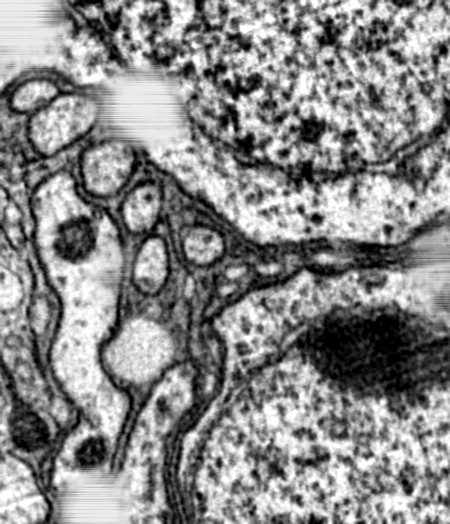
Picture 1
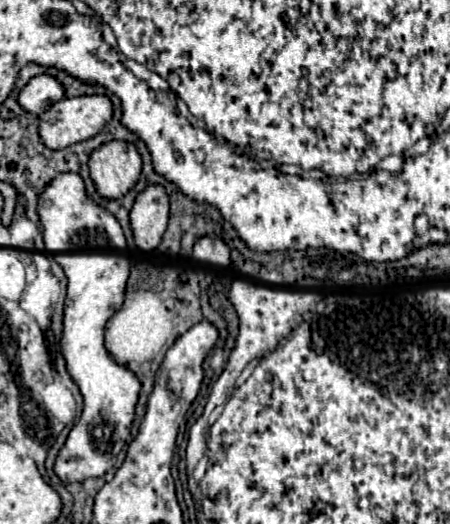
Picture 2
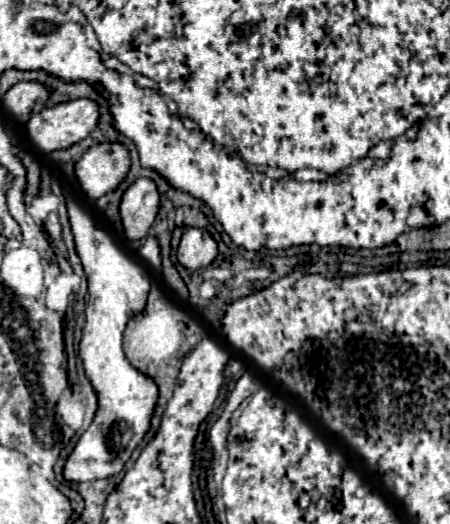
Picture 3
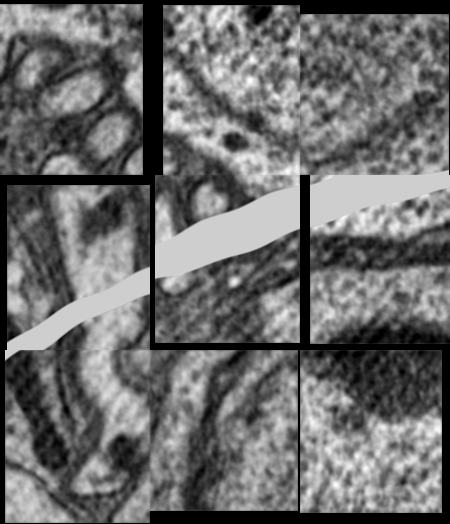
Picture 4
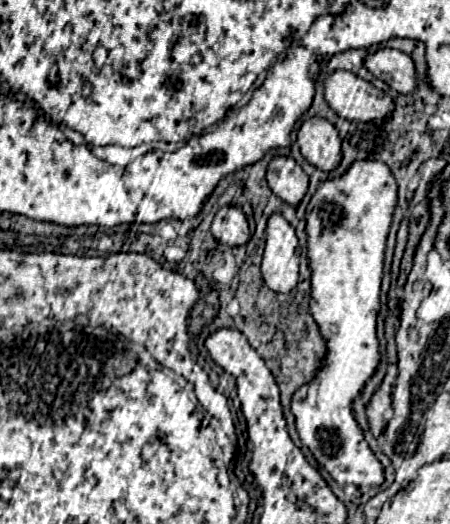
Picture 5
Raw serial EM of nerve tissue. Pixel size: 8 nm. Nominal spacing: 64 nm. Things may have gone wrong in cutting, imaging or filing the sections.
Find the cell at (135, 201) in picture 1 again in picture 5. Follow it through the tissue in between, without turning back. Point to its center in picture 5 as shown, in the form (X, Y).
(286, 180)

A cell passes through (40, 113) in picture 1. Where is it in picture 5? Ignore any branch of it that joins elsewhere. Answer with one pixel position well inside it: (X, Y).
(351, 98)

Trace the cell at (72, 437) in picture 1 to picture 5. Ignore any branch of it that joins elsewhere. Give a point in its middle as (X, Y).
(347, 220)

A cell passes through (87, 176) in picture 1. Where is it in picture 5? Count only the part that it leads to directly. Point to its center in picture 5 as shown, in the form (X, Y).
(317, 140)

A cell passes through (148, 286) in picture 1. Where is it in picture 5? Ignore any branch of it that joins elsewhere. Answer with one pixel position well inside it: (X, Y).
(280, 260)

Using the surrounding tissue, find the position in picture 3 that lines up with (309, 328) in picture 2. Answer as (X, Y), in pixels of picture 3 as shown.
(289, 365)

